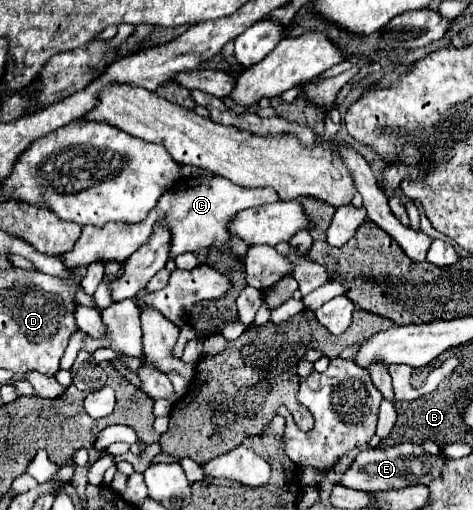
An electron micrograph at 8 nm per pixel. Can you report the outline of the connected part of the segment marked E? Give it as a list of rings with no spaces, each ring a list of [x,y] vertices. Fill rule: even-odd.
[[[410,442],[388,446],[388,448],[368,448],[356,456],[352,466],[342,476],[340,484],[354,490],[368,490],[368,492],[400,490],[414,484],[430,484],[432,480],[442,476],[442,468],[446,466],[446,462],[448,458],[444,452],[434,456],[424,452],[420,444],[410,444]]]

